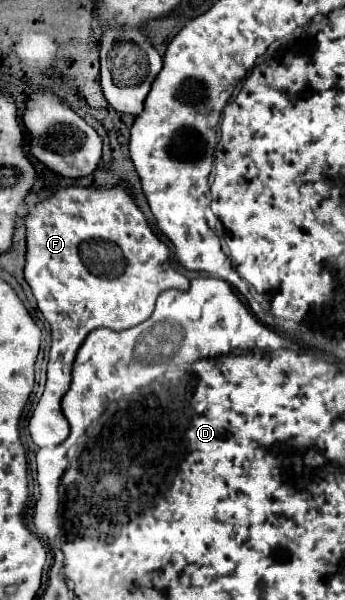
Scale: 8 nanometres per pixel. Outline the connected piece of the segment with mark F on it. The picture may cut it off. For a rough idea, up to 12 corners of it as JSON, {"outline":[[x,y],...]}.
{"outline":[[67,186],[29,210],[25,280],[51,326],[39,448],[85,336],[187,290],[133,196]]}

